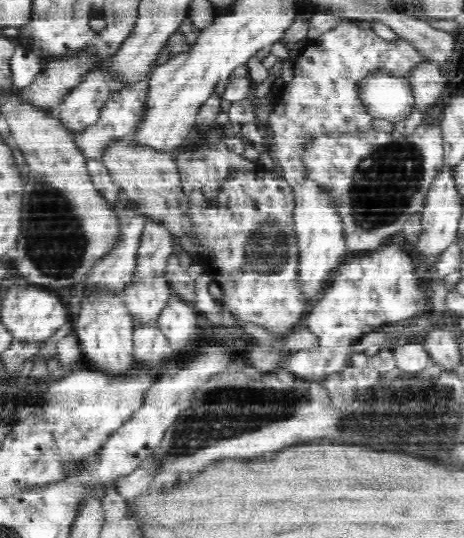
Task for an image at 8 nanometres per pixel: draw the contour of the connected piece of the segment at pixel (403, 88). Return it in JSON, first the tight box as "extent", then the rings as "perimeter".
{"extent":[355,71,414,120],"perimeter":[[[371,71],[357,79],[355,92],[362,109],[373,118],[403,120],[414,107],[414,97],[405,76],[390,71]]]}

